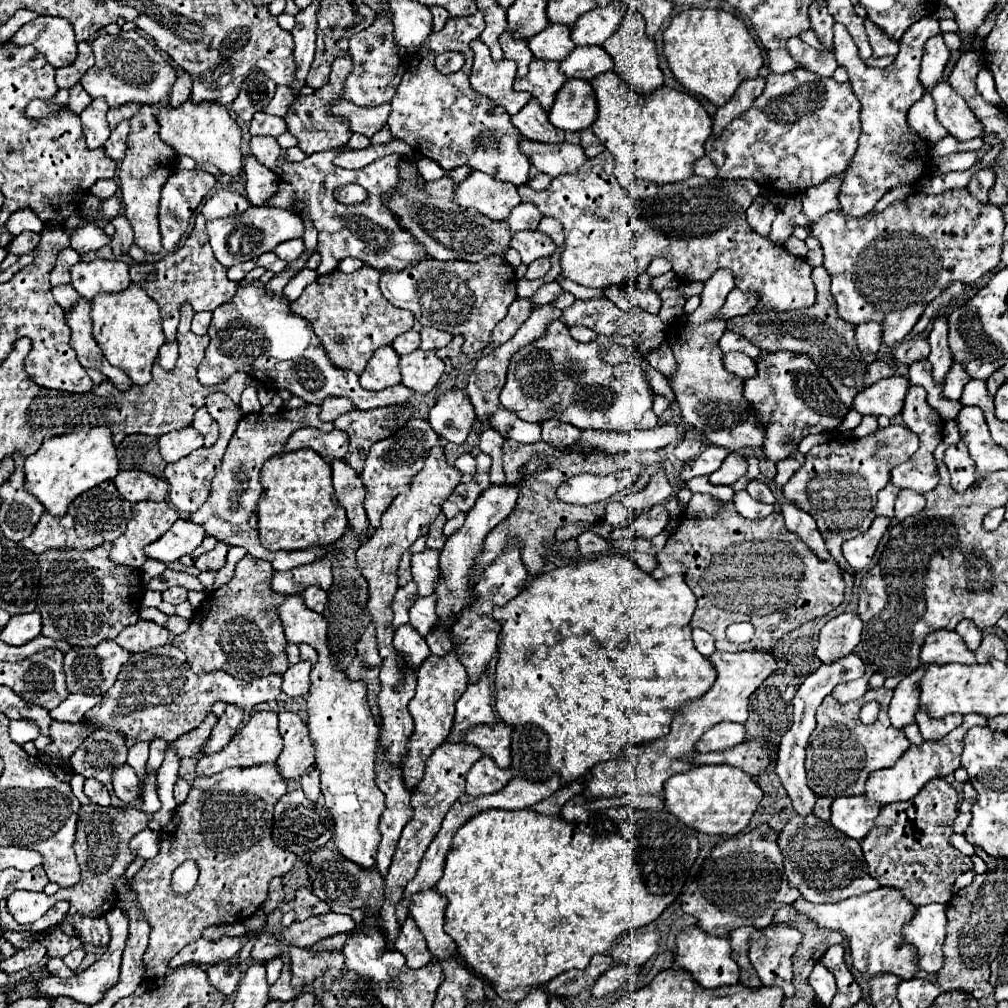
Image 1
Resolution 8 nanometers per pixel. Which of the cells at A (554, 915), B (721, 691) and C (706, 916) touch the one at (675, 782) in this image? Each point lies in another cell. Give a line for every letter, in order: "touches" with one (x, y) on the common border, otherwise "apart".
A: touches (679, 819)
B: touches (677, 773)
C: touches (737, 833)

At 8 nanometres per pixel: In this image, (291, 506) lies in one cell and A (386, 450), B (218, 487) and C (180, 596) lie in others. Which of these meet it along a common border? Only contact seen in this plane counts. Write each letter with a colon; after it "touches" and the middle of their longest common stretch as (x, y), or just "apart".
A: apart
B: touches (288, 550)
C: apart

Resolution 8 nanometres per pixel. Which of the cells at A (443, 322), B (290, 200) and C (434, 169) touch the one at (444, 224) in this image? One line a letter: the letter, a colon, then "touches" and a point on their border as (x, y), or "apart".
A: touches (465, 260)
B: touches (396, 214)
C: touches (436, 180)

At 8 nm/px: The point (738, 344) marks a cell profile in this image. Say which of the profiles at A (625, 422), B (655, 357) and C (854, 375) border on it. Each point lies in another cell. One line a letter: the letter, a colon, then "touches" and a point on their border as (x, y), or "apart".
A: apart
B: apart
C: touches (745, 338)

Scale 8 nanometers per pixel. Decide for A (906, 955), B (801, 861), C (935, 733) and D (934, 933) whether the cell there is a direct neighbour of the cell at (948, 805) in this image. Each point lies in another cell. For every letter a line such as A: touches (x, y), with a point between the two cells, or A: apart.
A: touches (900, 893)
B: touches (866, 865)
C: apart
D: touches (932, 902)

